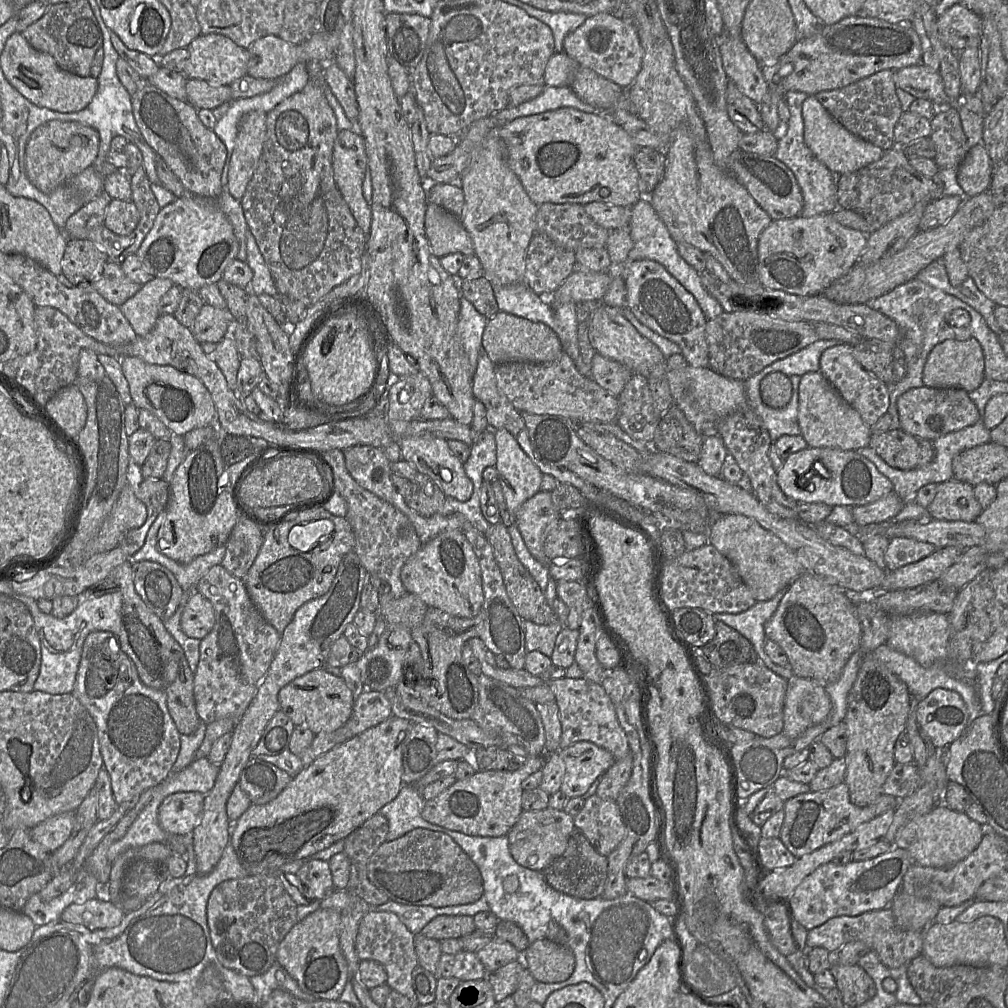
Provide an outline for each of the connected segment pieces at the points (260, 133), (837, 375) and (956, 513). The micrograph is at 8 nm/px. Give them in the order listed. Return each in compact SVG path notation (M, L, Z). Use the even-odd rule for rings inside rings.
M262 111L249 112L241 118L235 148L230 159L227 189L240 200L257 168L266 137L266 116Z
M845 342L827 348L820 357L820 372L871 428L888 411L889 386L856 361L852 348L852 344Z
M955 479L939 483L932 502L926 508L931 519L946 521L972 522L983 511L974 495L974 486Z

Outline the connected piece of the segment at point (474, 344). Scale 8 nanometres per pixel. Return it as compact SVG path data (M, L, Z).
M465 297L460 299L457 332L468 355L474 374L479 354L482 352L482 336L488 319L480 314Z

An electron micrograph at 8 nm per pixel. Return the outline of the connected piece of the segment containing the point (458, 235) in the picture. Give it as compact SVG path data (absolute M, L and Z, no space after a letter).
M429 203L425 214L425 232L432 253L441 258L452 253L474 254L474 245L461 219L439 205Z

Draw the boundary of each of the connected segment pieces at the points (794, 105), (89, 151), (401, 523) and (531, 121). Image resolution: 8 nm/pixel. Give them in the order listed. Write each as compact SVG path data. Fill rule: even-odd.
M794 90L786 94L785 99L790 108L791 116L787 124L782 126L782 132L774 132L778 138L778 146L774 157L783 162L796 177L804 200L799 216L804 218L831 213L839 209L837 180L840 175L832 173L825 164L818 160L805 142L803 103L809 96L813 95Z
M51 120L38 126L25 149L25 172L41 192L51 193L83 170L92 166L100 145L99 132L76 121Z
M333 449L320 452L326 464L333 470L334 494L337 492L346 501L345 518L353 530L354 551L361 564L369 574L379 577L390 585L390 594L393 597L403 597L408 592L401 582L401 569L406 561L422 546L413 524L394 506L358 485L346 468L342 450Z
M560 108L516 118L498 128L507 148L507 162L531 200L541 205L605 202L632 207L643 194L634 155L638 146L604 113Z

